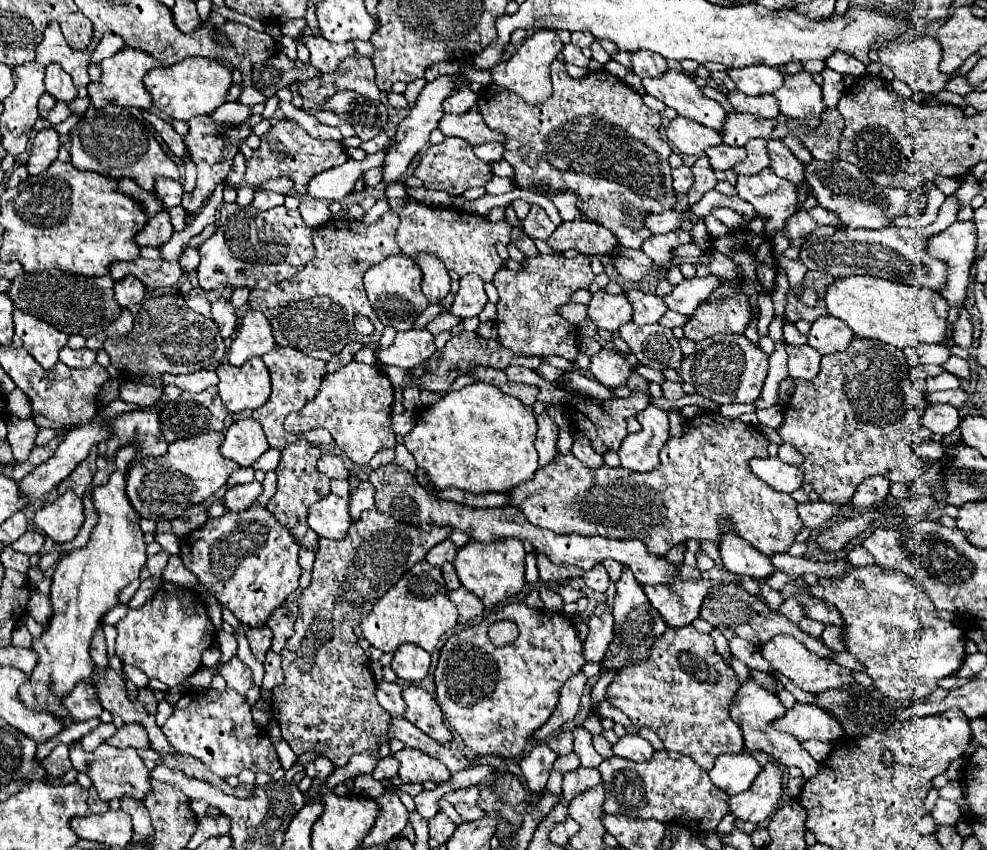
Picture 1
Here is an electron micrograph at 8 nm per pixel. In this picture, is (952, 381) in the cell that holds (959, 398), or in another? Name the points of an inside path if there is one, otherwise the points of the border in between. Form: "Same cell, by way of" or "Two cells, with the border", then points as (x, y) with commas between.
Two cells, with the border (927, 393), (932, 394), (934, 392), (953, 390), (954, 388), (960, 387)

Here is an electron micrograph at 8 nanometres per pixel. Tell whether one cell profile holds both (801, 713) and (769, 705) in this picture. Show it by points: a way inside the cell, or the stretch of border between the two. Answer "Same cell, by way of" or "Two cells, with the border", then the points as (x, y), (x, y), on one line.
Two cells, with the border (787, 709), (781, 718), (772, 722), (772, 728), (775, 731), (789, 734), (791, 737), (796, 738), (798, 742), (803, 743)

